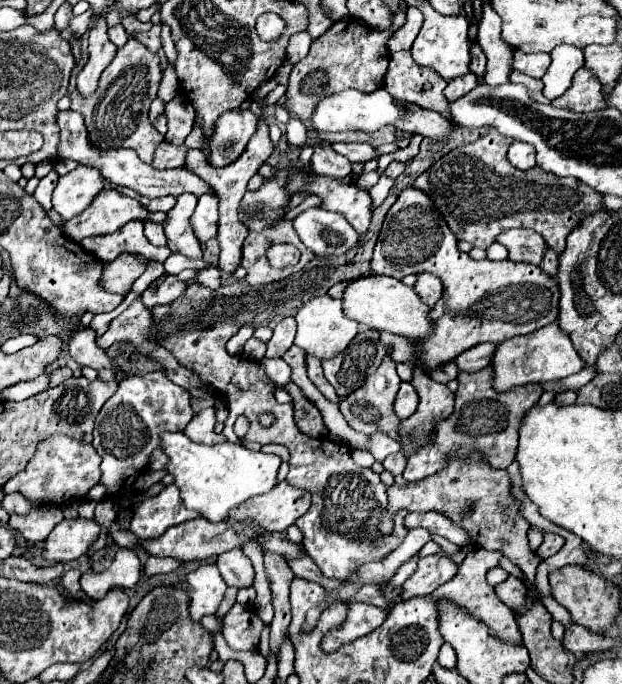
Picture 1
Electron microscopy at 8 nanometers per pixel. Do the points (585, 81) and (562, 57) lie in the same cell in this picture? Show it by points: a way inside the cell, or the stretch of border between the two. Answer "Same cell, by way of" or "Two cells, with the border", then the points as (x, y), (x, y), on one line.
Two cells, with the border (550, 101), (562, 96), (568, 90), (568, 87), (571, 87), (574, 73), (584, 65)

